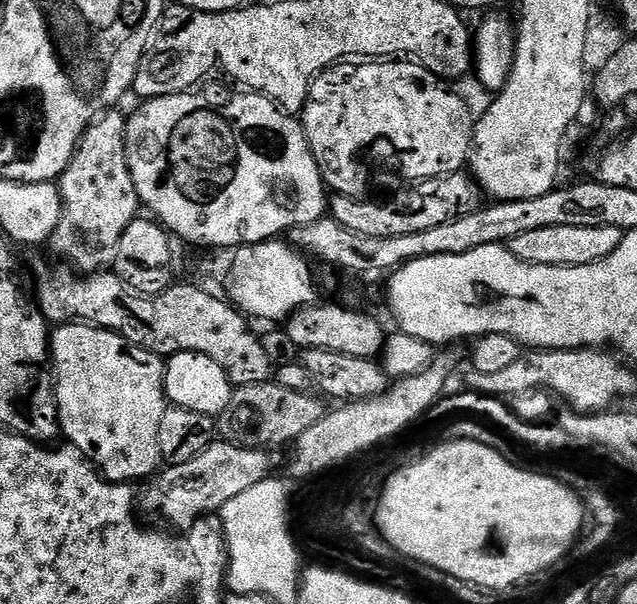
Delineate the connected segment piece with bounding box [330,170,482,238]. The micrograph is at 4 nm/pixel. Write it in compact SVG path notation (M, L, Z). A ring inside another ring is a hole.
M464 170L429 180L417 180L404 187L408 188L398 189L392 200L372 201L369 198L333 195L330 216L342 222L346 230L358 230L358 234L371 234L373 238L394 238L394 234L418 234L418 230L442 226L442 222L470 214L482 204L482 193L475 179Z

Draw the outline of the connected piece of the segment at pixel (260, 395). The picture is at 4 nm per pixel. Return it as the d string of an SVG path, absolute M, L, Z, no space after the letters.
M275 382L233 387L227 406L215 417L215 435L223 443L237 444L239 448L268 450L271 444L291 445L299 436L306 434L310 426L319 424L326 415L325 401L319 395L311 396L310 393L308 390L290 390Z

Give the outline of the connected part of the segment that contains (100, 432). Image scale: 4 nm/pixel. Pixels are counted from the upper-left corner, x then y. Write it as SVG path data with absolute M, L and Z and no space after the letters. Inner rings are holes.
M64 322L59 326L53 327L50 332L50 368L51 364L53 370L56 371L56 404L60 407L60 412L58 411L58 428L61 433L64 431L64 436L68 439L65 441L67 441L71 447L77 448L83 456L88 457L89 461L95 465L100 475L103 476L105 480L111 480L113 482L137 482L136 480L142 479L143 476L149 475L148 477L151 477L153 473L157 471L156 464L159 465L161 463L160 451L158 450L158 426L162 422L162 414L166 407L166 397L162 385L164 379L164 364L162 363L161 357L149 349L140 347L139 344L131 344L129 340L122 338L117 332L108 332L104 328L97 328L96 325L87 322Z

